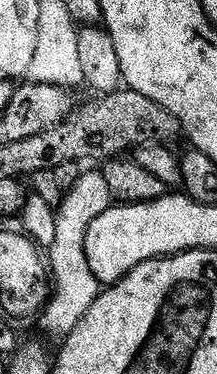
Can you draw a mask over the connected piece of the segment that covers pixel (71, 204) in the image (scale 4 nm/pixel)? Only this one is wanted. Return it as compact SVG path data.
M83 178L76 182L63 195L61 204L57 205L56 238L48 249L48 268L52 273L52 295L41 313L42 328L50 336L65 338L73 330L80 318L88 314L92 302L96 302L100 291L100 285L96 274L88 266L88 254L86 253L86 239L88 238L88 226L104 214L104 210L112 207L112 201L108 194L108 186L100 178Z

